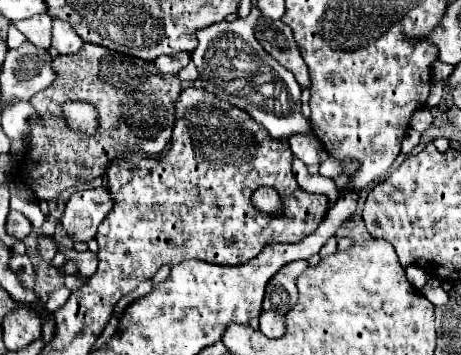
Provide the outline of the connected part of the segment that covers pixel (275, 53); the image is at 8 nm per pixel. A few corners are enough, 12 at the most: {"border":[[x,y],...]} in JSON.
{"border":[[262,16],[254,36],[272,58],[310,88],[306,62],[282,20]]}

